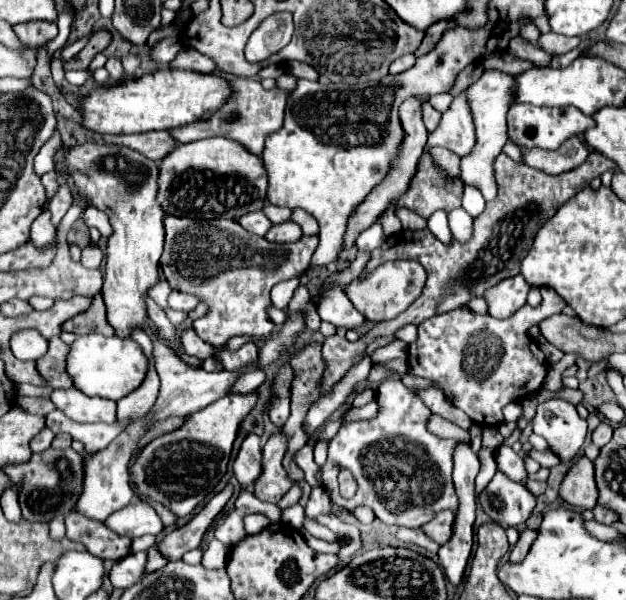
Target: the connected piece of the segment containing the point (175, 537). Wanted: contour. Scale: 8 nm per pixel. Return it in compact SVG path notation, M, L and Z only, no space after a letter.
M227 485L221 493L217 493L189 523L185 523L183 527L167 533L163 537L163 541L157 543L159 553L167 559L167 561L179 561L187 551L199 547L203 533L209 529L211 521L215 519L215 515L223 509L223 505L229 501L229 497L233 495L233 487Z

